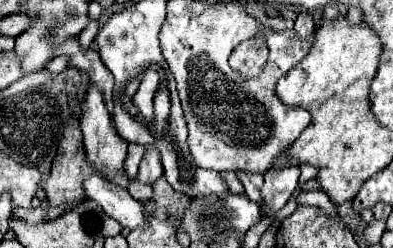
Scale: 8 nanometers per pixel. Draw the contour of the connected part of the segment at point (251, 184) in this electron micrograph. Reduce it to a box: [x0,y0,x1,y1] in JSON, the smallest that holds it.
[237,173,265,207]

